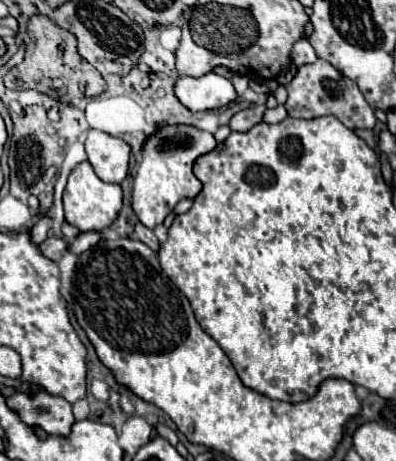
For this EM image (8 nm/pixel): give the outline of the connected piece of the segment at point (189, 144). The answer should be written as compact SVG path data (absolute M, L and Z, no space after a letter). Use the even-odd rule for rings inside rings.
M164 125L158 133L146 141L142 161L134 177L132 209L138 215L140 223L154 229L160 225L166 215L176 207L180 199L196 197L202 189L202 183L192 173L192 165L200 155L206 155L216 149L216 139L212 133L200 131L192 125ZM166 137L166 139L164 139Z

